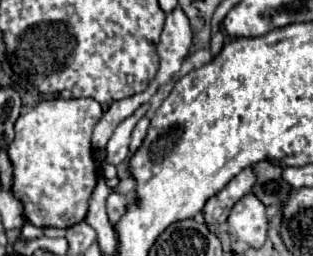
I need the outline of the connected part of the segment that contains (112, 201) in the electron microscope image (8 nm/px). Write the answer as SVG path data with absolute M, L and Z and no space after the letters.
M111 193L107 197L107 215L109 215L111 223L117 223L121 219L123 211L127 209L127 203L129 203L129 199L121 193Z

